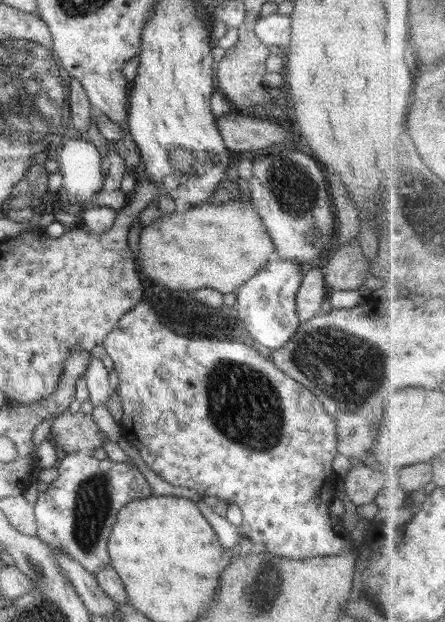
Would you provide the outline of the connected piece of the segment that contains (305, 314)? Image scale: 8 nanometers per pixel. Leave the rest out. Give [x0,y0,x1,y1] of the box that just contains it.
[296,266,325,322]

